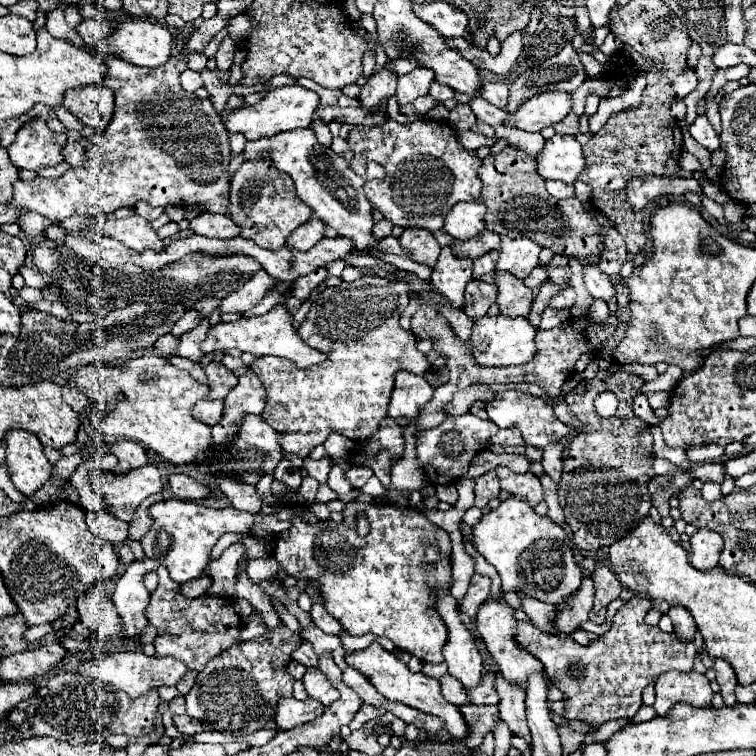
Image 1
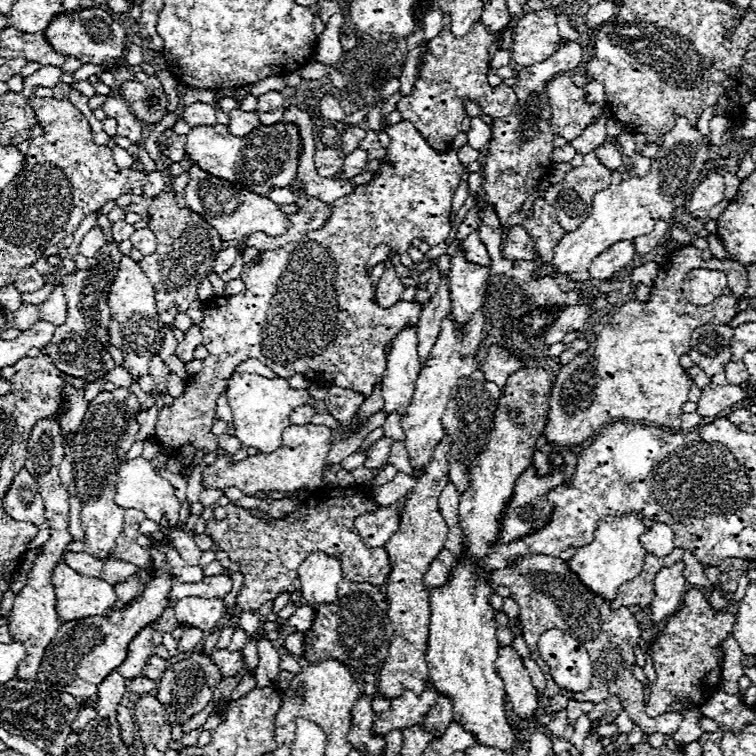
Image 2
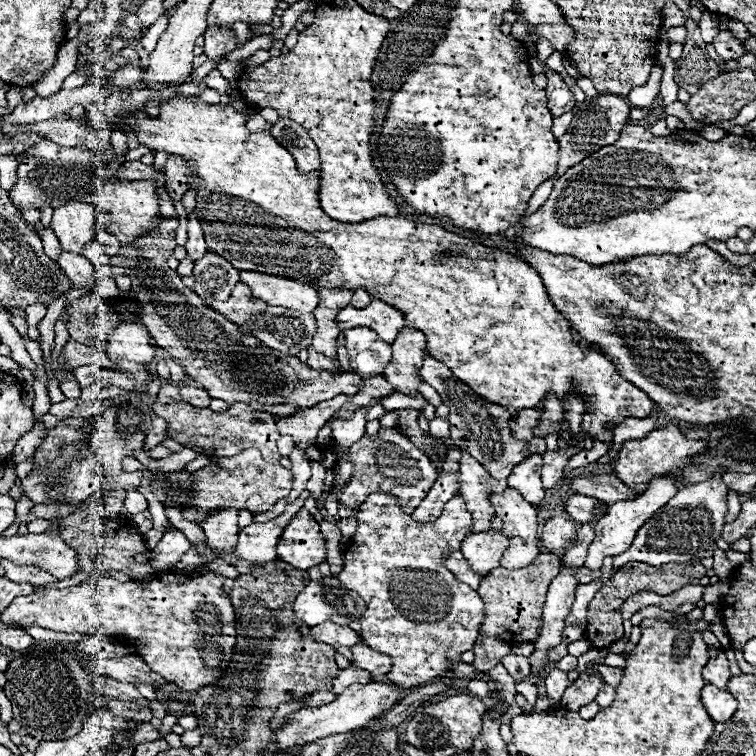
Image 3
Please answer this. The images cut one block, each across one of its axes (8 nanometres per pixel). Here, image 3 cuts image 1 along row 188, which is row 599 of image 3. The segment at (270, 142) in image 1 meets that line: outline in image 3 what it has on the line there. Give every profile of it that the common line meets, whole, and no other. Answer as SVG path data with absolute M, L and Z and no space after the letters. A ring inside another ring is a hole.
M332 576L322 578L320 582L310 582L294 602L294 614L304 620L306 626L318 626L324 620L348 626L364 612L366 602Z

